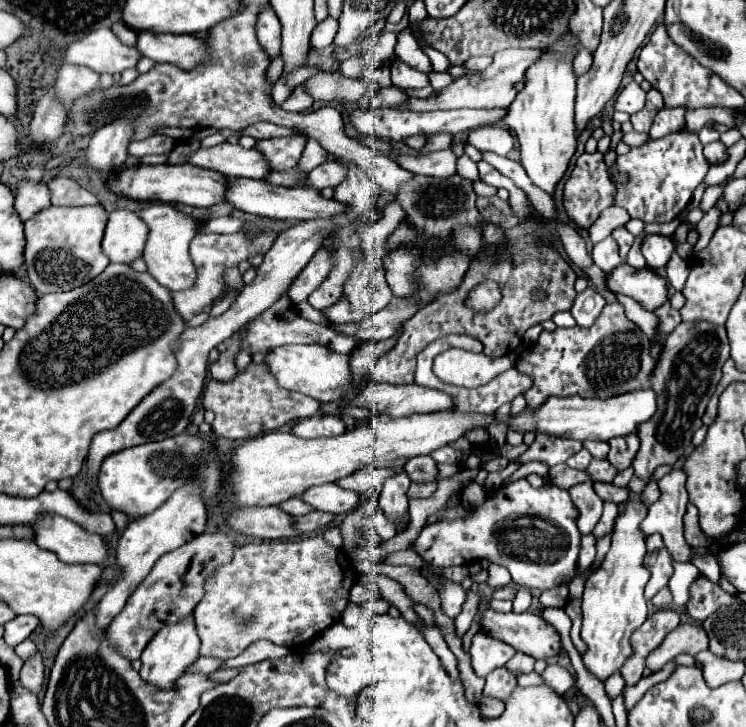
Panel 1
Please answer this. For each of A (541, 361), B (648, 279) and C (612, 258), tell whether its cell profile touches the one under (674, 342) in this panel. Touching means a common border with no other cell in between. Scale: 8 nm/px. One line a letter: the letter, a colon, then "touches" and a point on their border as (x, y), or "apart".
A: touches (650, 374)
B: apart
C: apart

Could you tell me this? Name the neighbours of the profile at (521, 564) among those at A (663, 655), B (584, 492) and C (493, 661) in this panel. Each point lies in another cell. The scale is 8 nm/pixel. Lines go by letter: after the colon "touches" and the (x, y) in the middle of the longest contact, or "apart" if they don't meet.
A: apart
B: touches (577, 513)
C: apart

